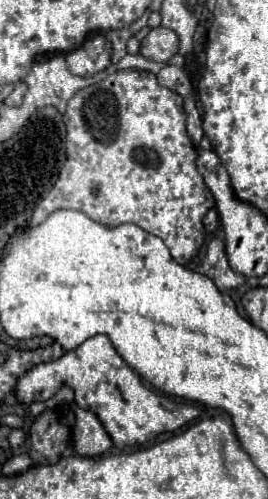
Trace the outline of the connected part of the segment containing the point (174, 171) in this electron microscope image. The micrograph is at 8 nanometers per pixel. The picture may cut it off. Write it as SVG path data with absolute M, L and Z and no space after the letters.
M115 71L73 95L67 103L65 127L67 161L49 195L33 211L31 223L41 223L57 209L77 209L107 227L123 223L139 225L147 233L163 239L177 263L187 265L199 255L205 243L201 219L215 205L215 199L195 167L195 145L185 131L183 99L179 95L159 87L157 77L149 71Z

